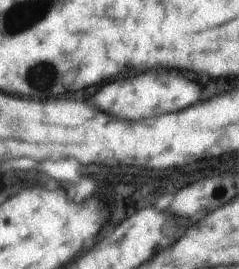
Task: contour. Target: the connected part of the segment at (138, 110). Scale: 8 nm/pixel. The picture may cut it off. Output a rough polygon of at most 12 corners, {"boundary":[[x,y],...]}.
{"boundary":[[178,71],[106,83],[92,105],[124,121],[174,113],[202,89]]}

